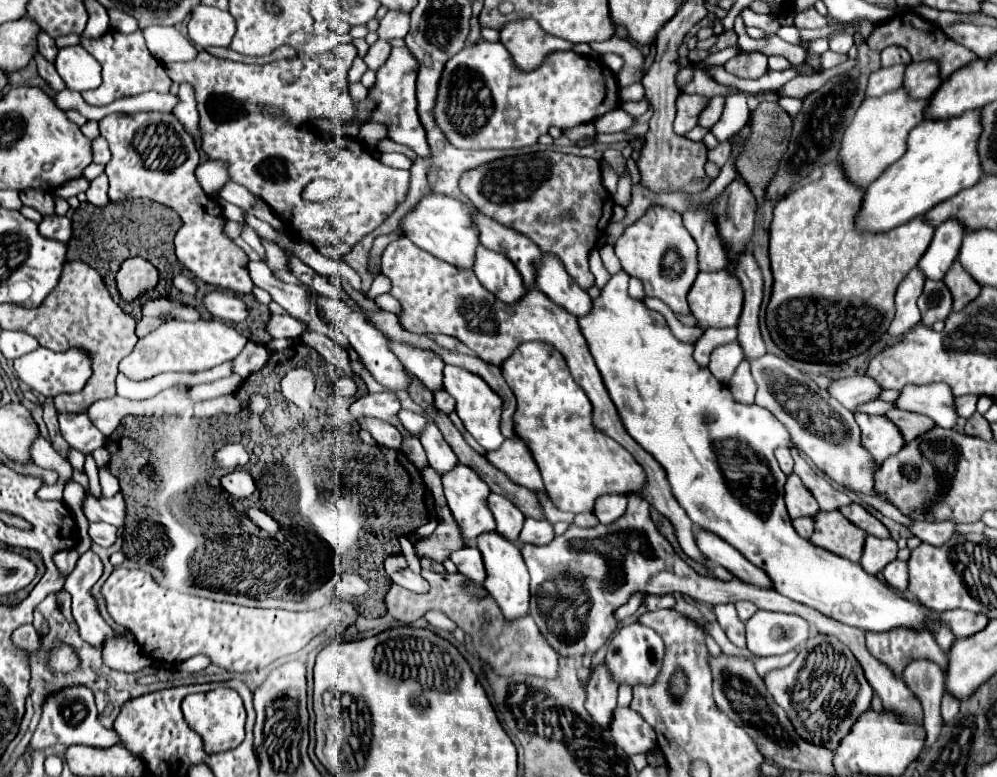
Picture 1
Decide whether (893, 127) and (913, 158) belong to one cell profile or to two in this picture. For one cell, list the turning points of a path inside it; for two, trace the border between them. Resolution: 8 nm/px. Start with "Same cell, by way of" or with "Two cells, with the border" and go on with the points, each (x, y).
Two cells, with the border (865, 188), (906, 153), (909, 134), (914, 127), (917, 127), (925, 119)

